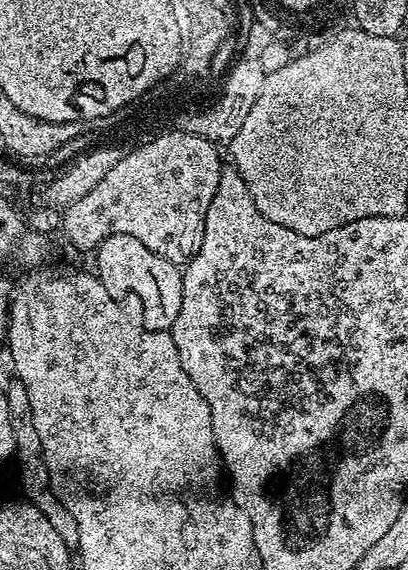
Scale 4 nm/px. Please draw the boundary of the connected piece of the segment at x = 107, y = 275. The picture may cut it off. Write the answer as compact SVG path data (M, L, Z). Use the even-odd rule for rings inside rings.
M114 234L104 240L94 251L94 273L105 284L105 292L114 298L123 298L126 294L137 296L143 305L143 323L151 330L170 331L171 325L177 320L177 312L181 312L181 296L183 295L183 270L178 265L145 248L141 240L137 240L131 234Z

